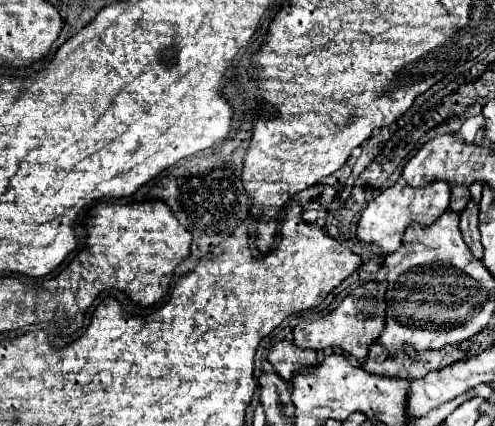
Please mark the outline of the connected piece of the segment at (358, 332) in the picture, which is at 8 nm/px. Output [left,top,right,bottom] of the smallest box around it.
[293,294,385,362]

